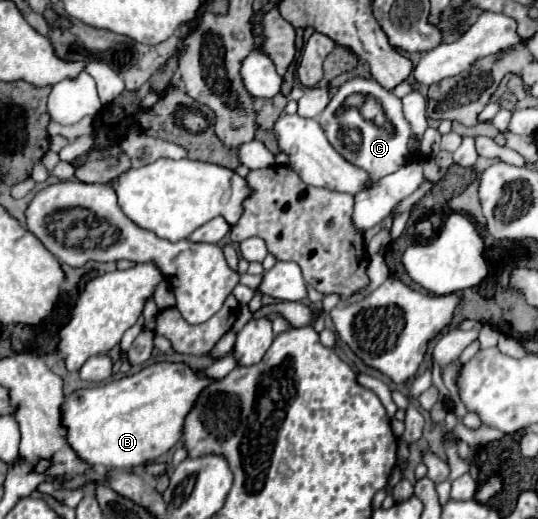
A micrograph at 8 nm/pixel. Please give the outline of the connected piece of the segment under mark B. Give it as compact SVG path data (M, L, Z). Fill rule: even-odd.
M157 362L137 374L107 382L103 386L81 388L79 392L67 396L67 402L63 404L63 424L69 430L67 440L73 450L91 466L111 466L119 470L141 466L143 462L163 456L181 440L185 418L193 408L193 402L197 402L201 390L205 390L209 382L215 382L215 378L203 374L203 370L189 368L185 362Z

